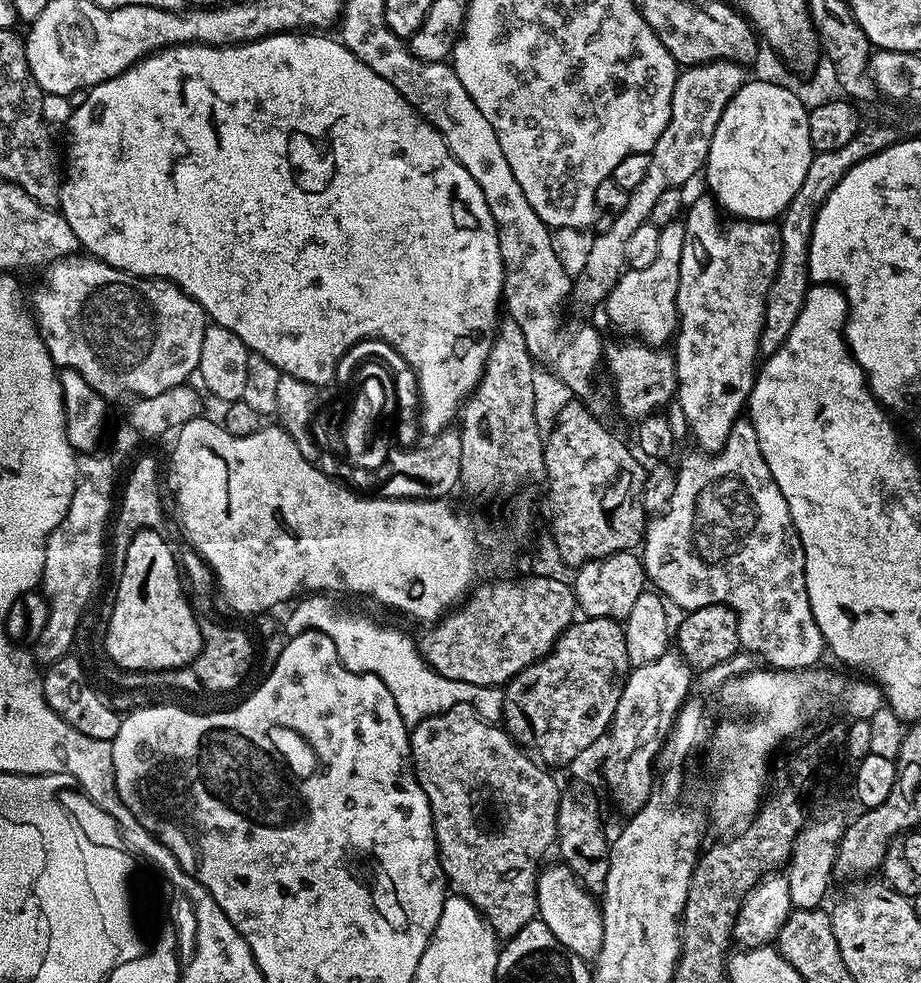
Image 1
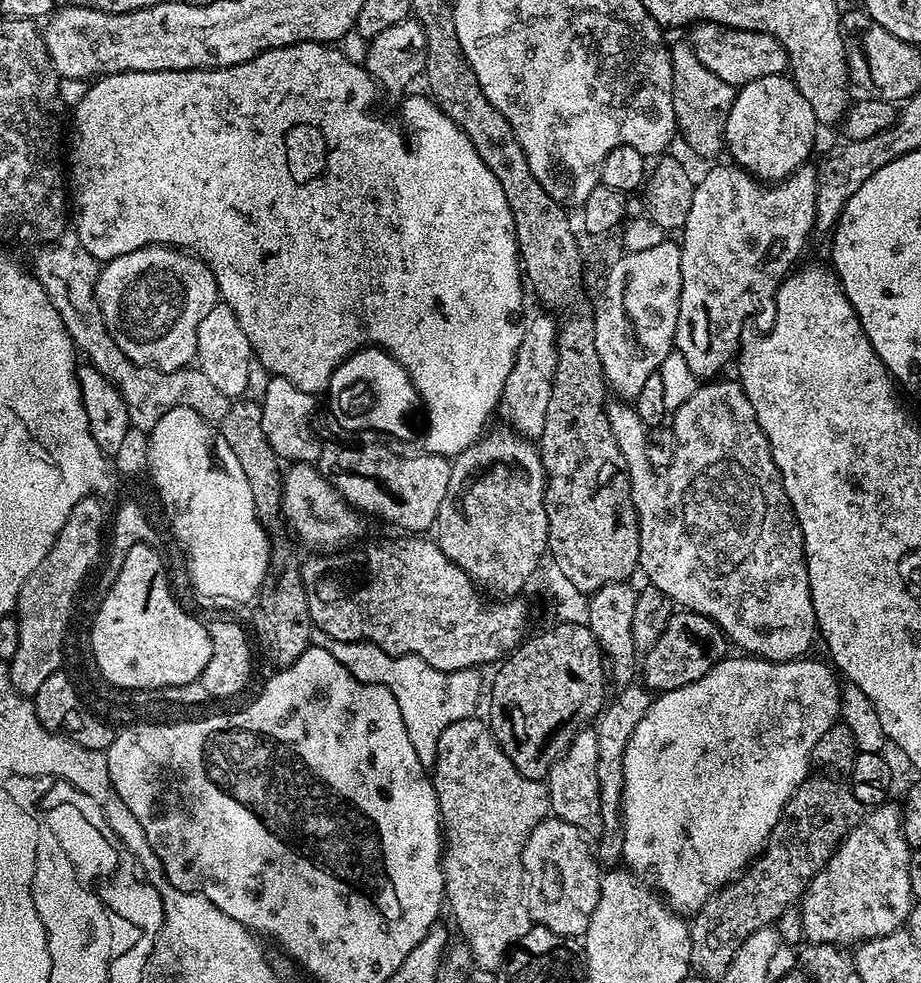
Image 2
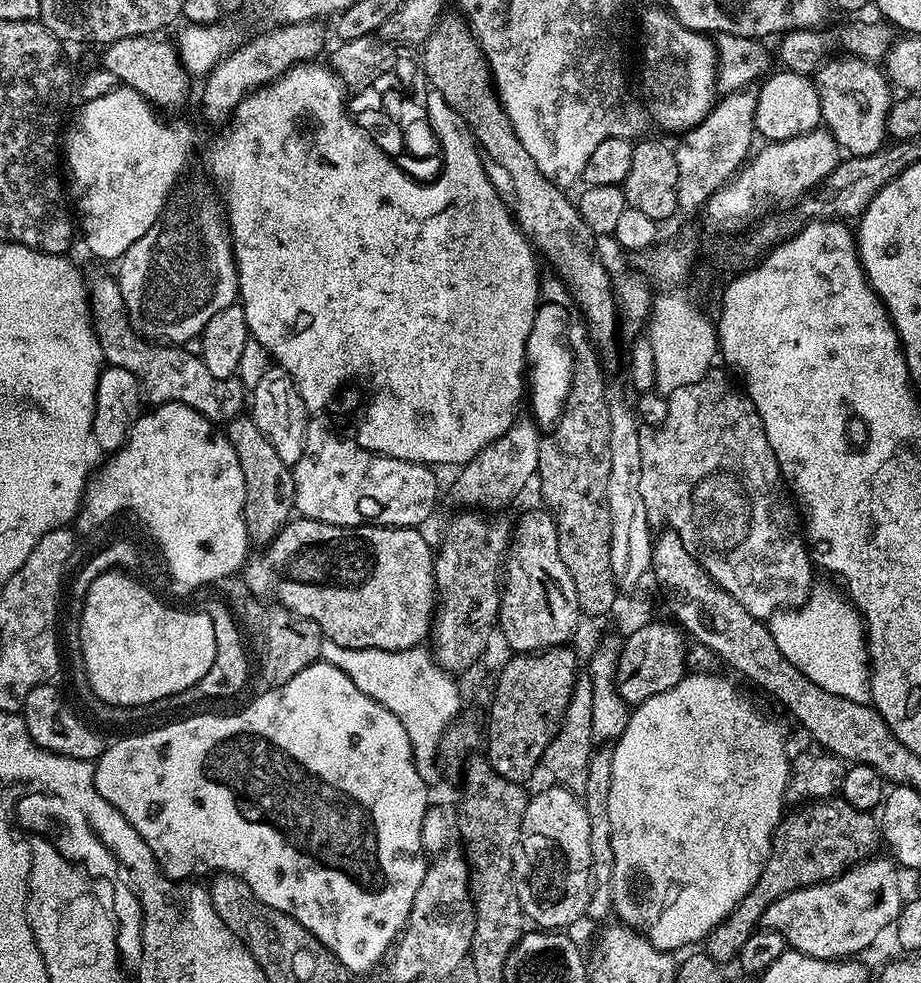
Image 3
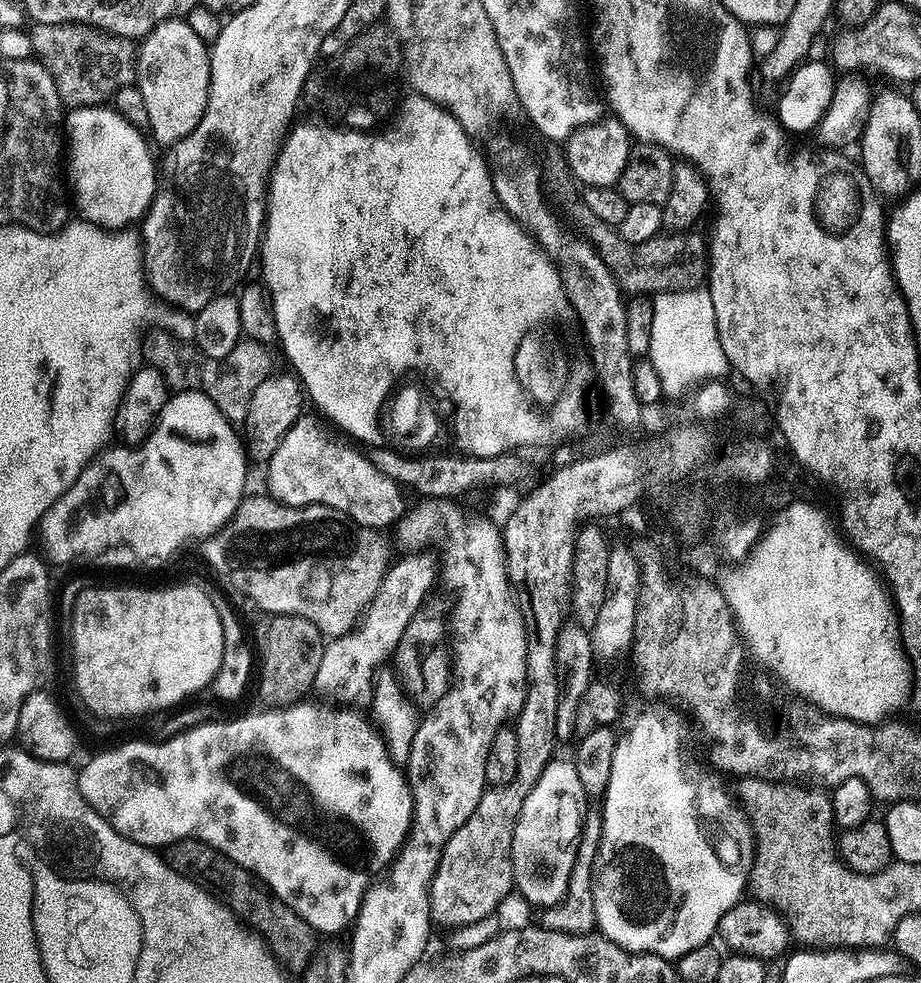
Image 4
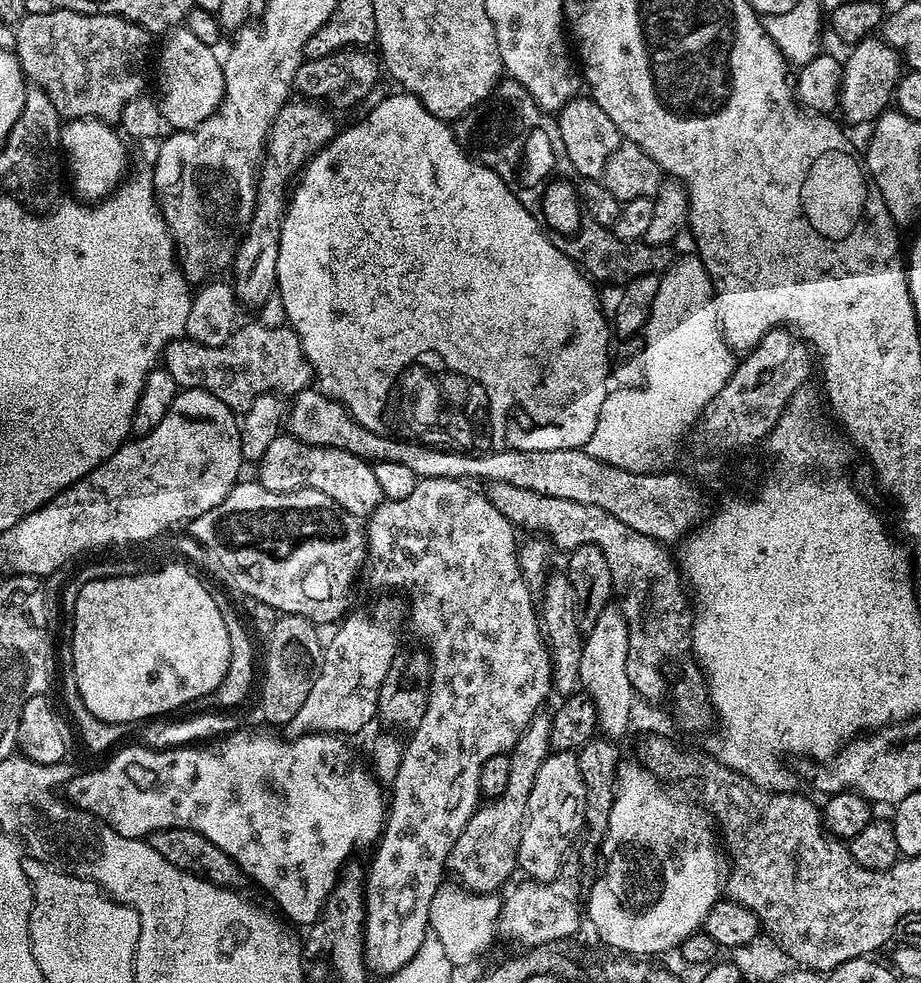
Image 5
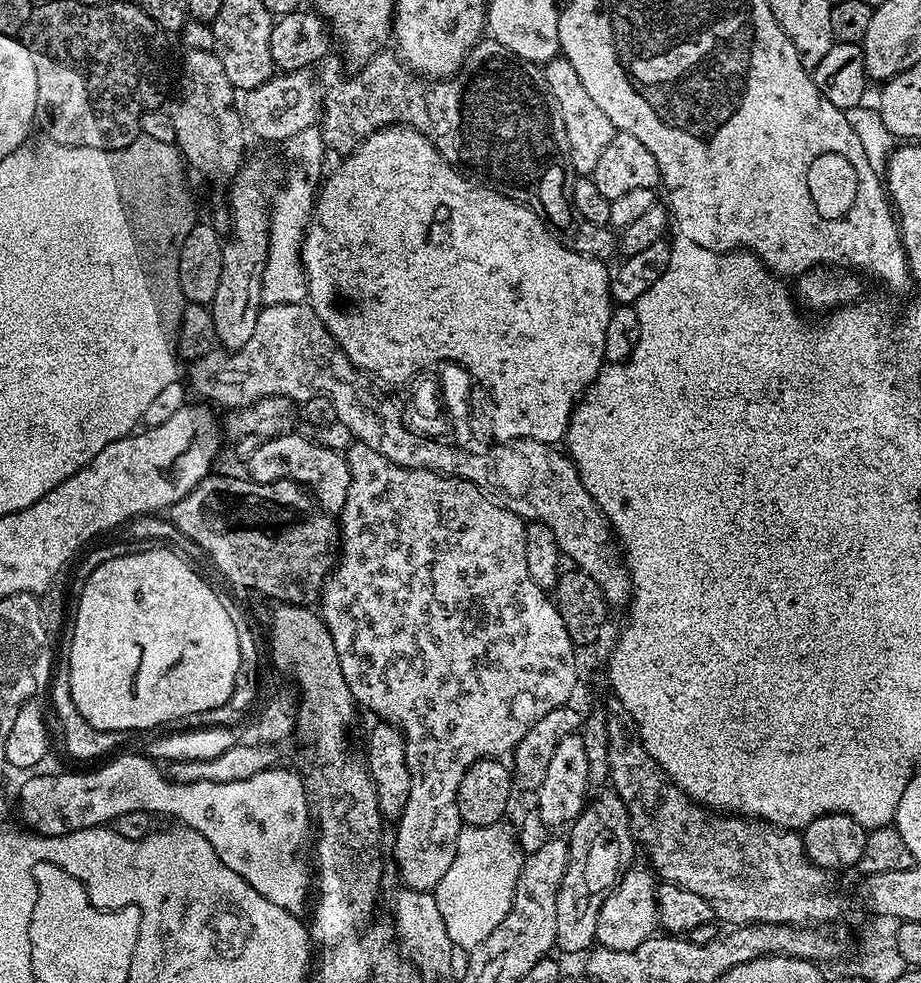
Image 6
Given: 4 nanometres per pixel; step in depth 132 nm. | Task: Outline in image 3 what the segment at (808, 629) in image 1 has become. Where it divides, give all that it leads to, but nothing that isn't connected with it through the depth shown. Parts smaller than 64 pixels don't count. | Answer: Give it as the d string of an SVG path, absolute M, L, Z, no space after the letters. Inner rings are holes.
M709 374L698 382L690 382L690 386L678 386L678 390L667 393L668 409L666 410L666 422L655 426L644 426L640 430L640 445L642 446L642 498L648 507L649 517L661 516L667 527L678 534L682 540L682 546L690 550L692 557L701 564L714 578L726 594L733 596L750 614L754 614L762 621L767 621L775 612L797 607L808 599L809 592L813 591L812 568L814 560L810 555L809 545L806 543L805 533L802 531L802 520L796 517L797 505L786 487L786 481L780 475L780 464L776 461L774 450L768 441L768 435L764 429L762 418L754 406L754 402L748 393L736 388L724 376Z

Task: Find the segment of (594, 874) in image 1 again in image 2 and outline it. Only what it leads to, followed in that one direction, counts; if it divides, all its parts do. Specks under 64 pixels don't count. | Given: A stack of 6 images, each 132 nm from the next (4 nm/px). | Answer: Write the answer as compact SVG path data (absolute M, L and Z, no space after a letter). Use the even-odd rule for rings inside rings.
M585 726L570 742L563 756L559 756L552 763L552 769L548 771L546 777L551 815L557 820L579 828L588 838L599 837L605 825L605 820L602 818L602 805L599 801L596 762L598 762L596 729L592 726Z

